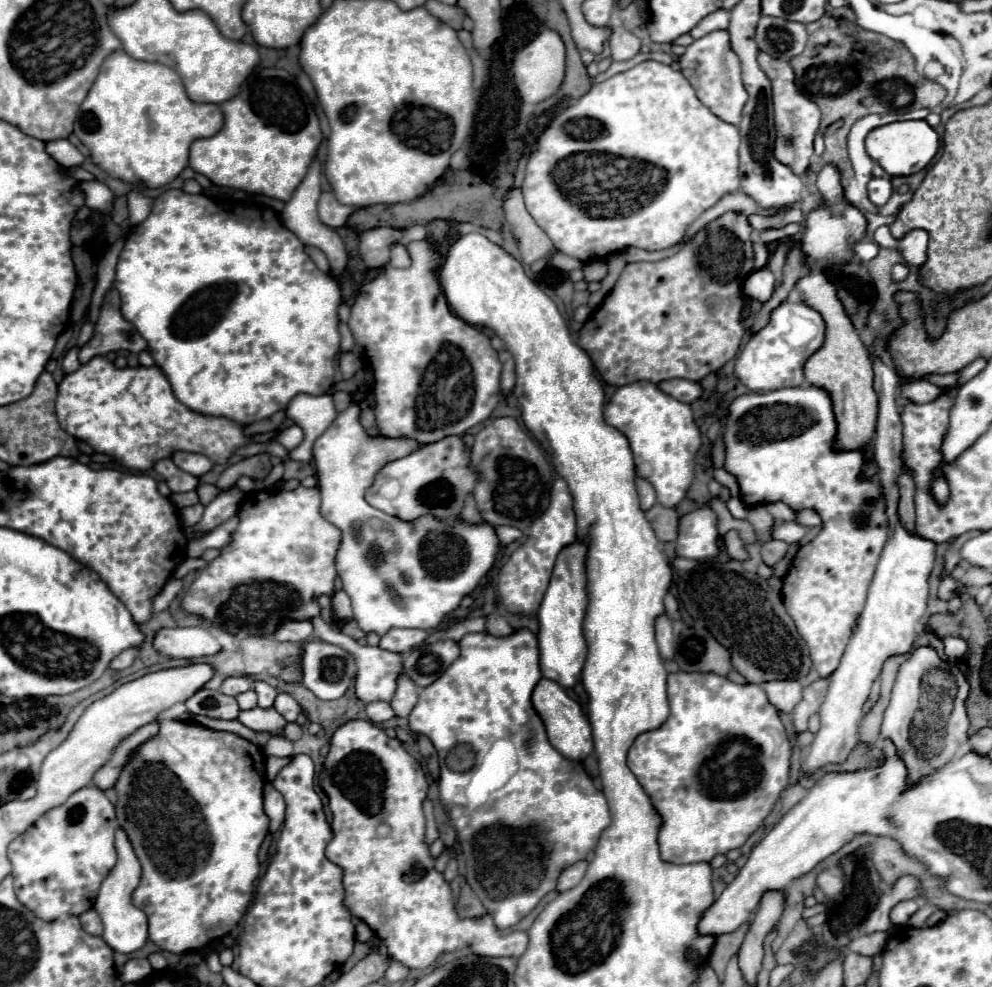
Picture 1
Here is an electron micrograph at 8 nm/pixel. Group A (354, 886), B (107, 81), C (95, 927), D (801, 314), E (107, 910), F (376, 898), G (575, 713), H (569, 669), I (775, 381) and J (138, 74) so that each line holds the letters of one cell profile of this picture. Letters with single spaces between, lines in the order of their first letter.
A F
B J
C
D I
E
G
H

